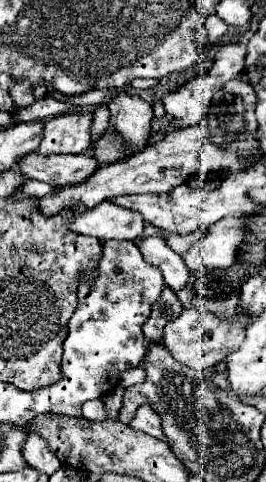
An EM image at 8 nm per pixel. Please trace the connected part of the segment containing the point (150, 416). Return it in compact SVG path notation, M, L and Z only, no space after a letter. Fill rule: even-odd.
M140 406L134 420L130 422L130 426L138 432L144 432L144 434L150 434L154 438L164 438L164 432L160 428L160 418L158 414L150 408L150 406Z

